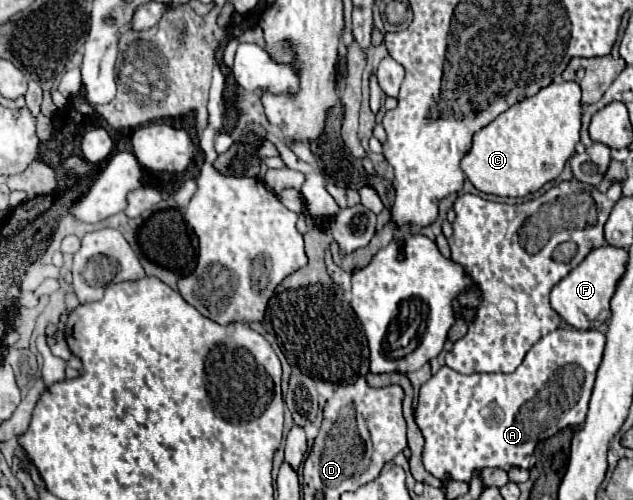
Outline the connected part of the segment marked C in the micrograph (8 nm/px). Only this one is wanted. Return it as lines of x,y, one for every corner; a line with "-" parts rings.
552,82
476,132
472,148
460,164
472,186
494,196
528,196
558,178
580,142
580,92
576,82

